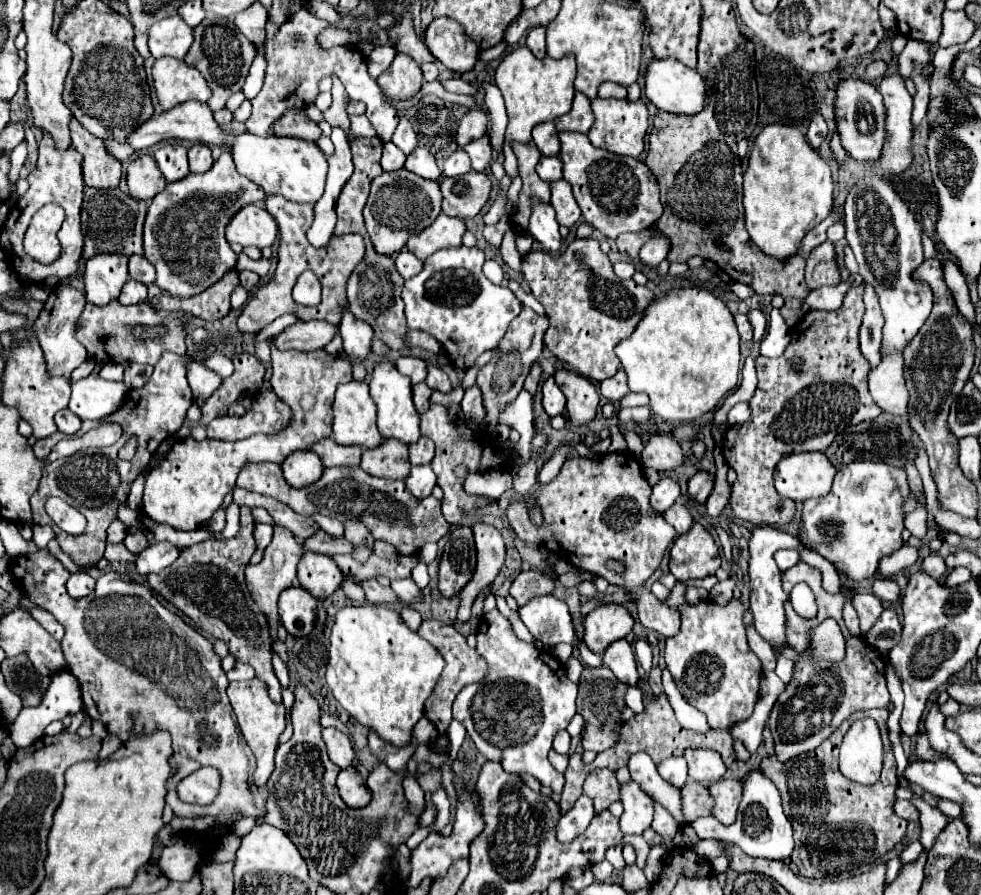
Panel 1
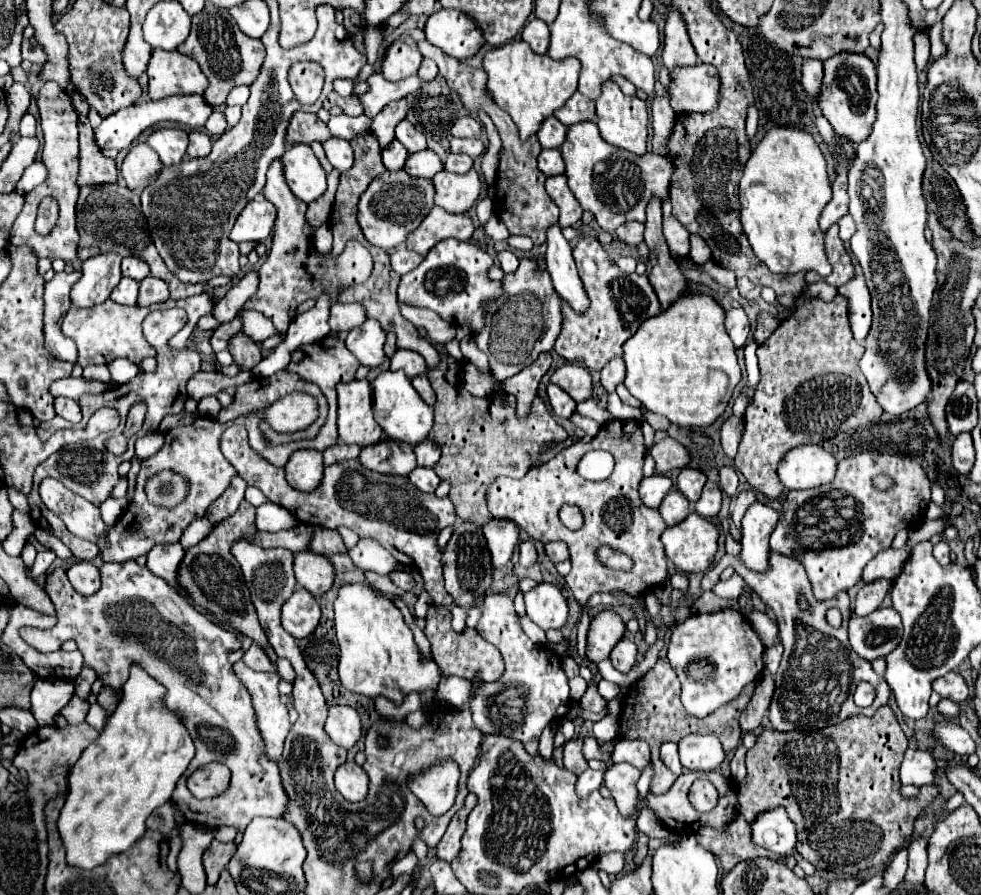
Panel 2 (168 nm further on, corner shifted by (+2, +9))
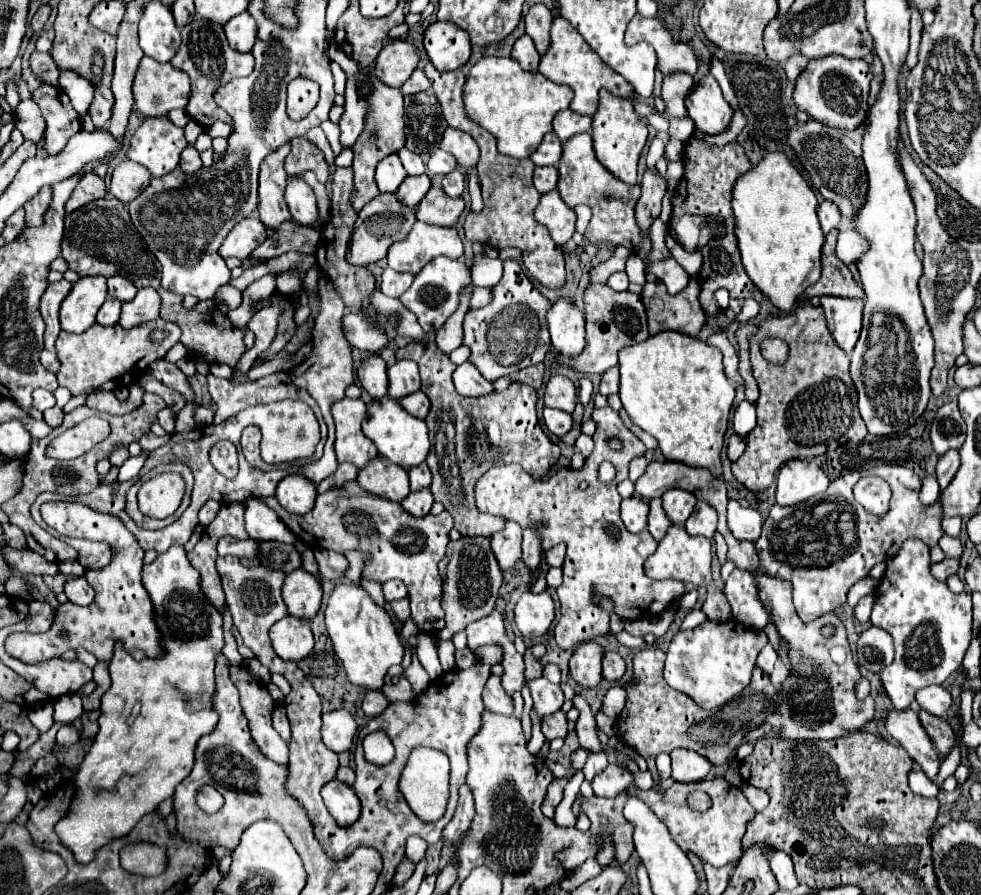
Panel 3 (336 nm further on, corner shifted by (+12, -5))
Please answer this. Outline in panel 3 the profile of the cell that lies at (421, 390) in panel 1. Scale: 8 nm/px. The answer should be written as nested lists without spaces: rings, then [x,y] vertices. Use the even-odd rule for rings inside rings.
[[[416,391],[412,395],[406,395],[404,399],[400,399],[400,405],[414,417],[418,419],[424,419],[428,415],[428,409],[430,409],[430,401],[428,397],[422,393],[422,391]]]

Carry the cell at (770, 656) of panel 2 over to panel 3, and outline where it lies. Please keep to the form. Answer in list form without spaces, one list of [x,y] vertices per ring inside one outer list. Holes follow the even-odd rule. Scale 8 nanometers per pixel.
[[[768,643],[768,645],[760,651],[760,655],[758,655],[758,667],[760,667],[764,673],[772,673],[776,659],[778,659],[778,653],[776,653],[776,649]]]

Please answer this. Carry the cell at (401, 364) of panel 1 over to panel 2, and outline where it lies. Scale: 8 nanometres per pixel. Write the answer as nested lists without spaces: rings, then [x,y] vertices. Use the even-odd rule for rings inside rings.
[[[398,349],[392,359],[390,359],[390,369],[402,369],[406,373],[408,379],[420,375],[426,371],[426,361],[422,355],[418,355],[416,351],[406,351],[406,349]]]

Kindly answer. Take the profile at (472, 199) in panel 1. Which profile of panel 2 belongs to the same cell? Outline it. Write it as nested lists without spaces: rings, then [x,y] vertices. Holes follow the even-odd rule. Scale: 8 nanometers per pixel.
[[[474,169],[464,175],[440,171],[434,175],[436,187],[436,205],[446,209],[448,213],[466,213],[480,195],[480,177]]]

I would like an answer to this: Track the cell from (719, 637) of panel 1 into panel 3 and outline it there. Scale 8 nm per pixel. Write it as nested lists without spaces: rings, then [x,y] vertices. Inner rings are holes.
[[[734,619],[724,623],[706,621],[674,635],[666,651],[664,679],[672,689],[690,695],[704,709],[716,709],[734,699],[750,683],[756,657],[766,643],[768,637],[763,631],[752,631]]]

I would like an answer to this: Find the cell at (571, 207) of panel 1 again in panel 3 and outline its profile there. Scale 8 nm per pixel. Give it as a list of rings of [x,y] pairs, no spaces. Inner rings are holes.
[[[556,189],[540,197],[534,217],[540,225],[544,225],[548,229],[550,237],[558,245],[564,245],[574,235],[576,213],[560,199],[560,193]]]

